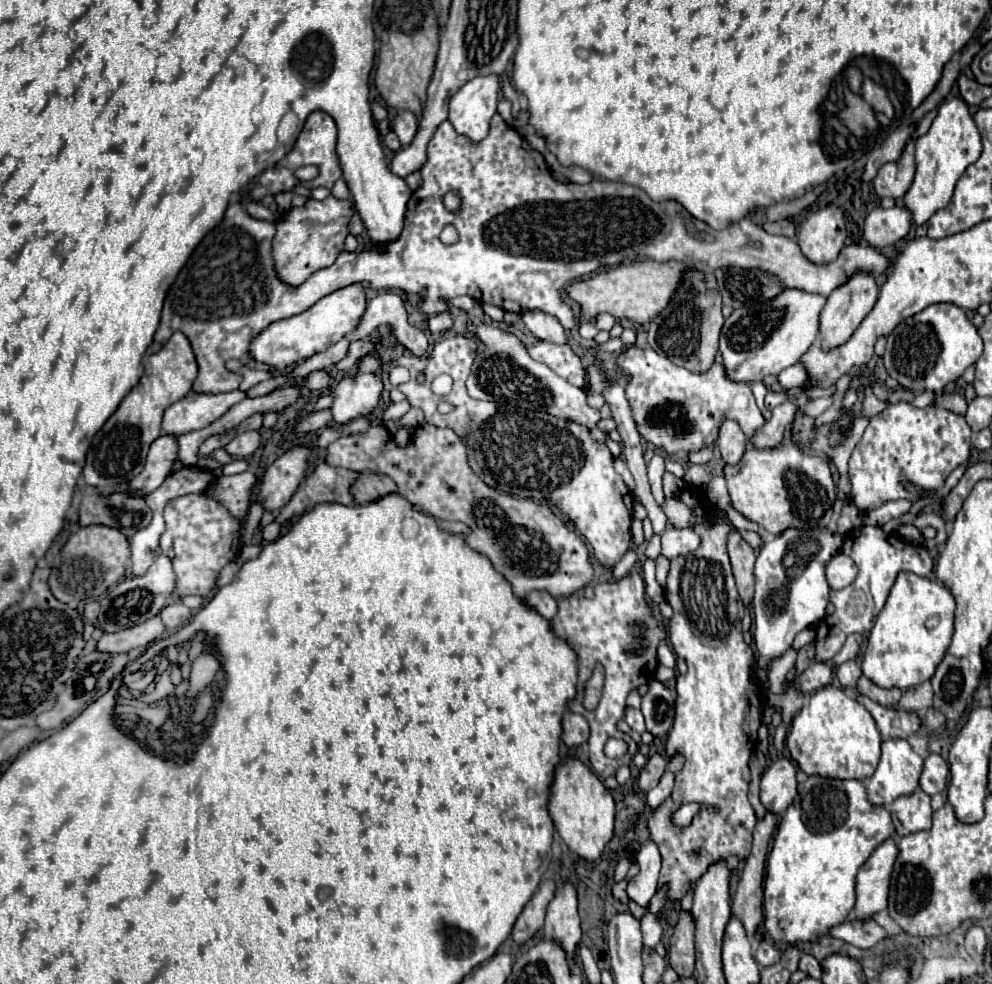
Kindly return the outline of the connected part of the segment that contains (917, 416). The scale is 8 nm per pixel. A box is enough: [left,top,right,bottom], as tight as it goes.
[849,403,971,511]

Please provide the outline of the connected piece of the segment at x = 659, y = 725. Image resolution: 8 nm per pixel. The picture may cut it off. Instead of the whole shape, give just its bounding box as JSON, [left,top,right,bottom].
[641,681,675,737]

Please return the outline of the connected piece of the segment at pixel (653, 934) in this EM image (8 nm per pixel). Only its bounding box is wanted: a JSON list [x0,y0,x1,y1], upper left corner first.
[641,913,663,951]

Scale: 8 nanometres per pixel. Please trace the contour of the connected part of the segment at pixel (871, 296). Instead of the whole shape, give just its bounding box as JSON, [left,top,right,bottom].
[819,273,879,351]

